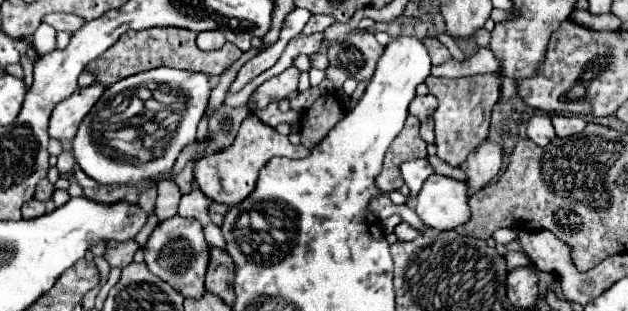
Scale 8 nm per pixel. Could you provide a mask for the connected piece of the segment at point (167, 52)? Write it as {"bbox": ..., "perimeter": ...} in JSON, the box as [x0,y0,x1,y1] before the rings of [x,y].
{"bbox":[87,27,241,85],"perimeter":[[[173,27],[127,31],[113,47],[109,47],[109,51],[105,51],[105,55],[101,55],[101,59],[89,63],[87,69],[93,69],[97,73],[97,81],[113,85],[129,75],[137,75],[141,71],[157,67],[173,67],[185,71],[201,71],[207,75],[221,75],[229,65],[233,65],[241,57],[241,51],[231,43],[225,43],[225,47],[217,51],[201,51],[195,45],[195,37],[197,35],[189,29],[173,29]]]}

